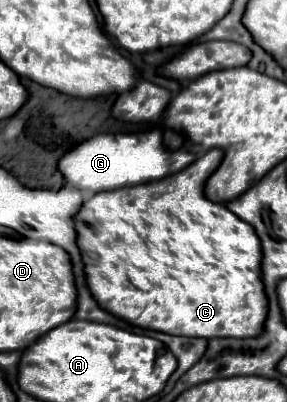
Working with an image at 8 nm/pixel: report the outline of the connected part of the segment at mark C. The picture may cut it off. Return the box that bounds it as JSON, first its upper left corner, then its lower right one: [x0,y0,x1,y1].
[75,149,269,339]

